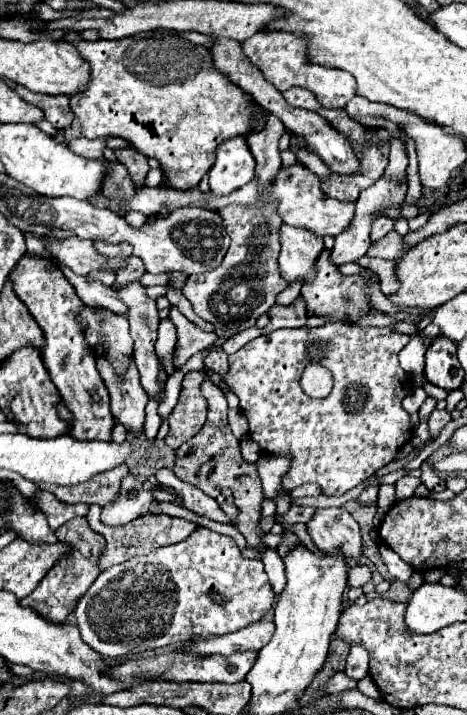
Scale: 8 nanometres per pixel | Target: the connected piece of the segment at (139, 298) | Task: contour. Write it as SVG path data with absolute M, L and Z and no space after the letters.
M130 256L126 258L128 266L124 270L120 270L116 274L116 280L122 288L114 288L118 292L118 296L126 302L126 306L130 308L128 312L128 322L130 322L130 334L134 338L134 360L136 360L136 368L138 368L138 374L140 374L140 384L142 388L146 390L148 398L156 400L158 404L164 400L164 390L162 390L162 382L158 380L158 374L160 374L160 364L158 364L158 356L154 352L154 342L158 338L158 324L160 324L160 318L158 318L158 308L156 308L156 302L150 300L146 294L144 294L144 286L138 282L138 278L146 272L144 270L144 264L136 258L136 256Z

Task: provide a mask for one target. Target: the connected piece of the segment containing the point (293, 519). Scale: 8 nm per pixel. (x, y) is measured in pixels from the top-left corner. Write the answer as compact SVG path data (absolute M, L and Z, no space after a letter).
M292 506L290 510L288 510L288 514L286 514L286 518L280 518L278 516L278 522L282 524L282 522L286 522L286 524L298 524L298 522L302 522L302 524L306 524L306 520L310 520L312 516L314 516L314 508L310 508L310 506Z

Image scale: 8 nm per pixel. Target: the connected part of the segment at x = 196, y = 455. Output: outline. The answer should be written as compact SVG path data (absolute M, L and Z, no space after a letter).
M204 378L202 384L202 394L208 400L208 420L204 424L204 428L190 438L188 442L184 442L178 450L176 450L176 466L174 466L174 474L188 482L194 484L196 488L200 488L204 494L216 498L220 494L222 488L230 488L232 496L234 496L234 506L238 508L238 518L236 518L236 528L244 534L248 548L256 548L260 550L260 556L266 550L266 544L262 542L264 532L260 530L258 522L260 522L260 508L262 508L262 484L256 472L256 466L248 464L242 454L240 454L240 442L234 438L234 434L230 432L228 426L228 404L226 398L222 394L220 388L216 388L210 378Z

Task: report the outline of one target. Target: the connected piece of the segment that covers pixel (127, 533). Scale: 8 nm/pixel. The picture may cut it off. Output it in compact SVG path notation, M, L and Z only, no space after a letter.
M90 506L90 512L86 516L88 524L92 524L92 528L96 532L100 532L104 538L106 538L106 548L100 556L100 564L98 568L100 570L106 570L114 564L122 564L124 560L130 560L132 556L140 556L140 554L148 554L148 552L154 552L156 548L162 548L162 546L170 546L170 544L176 544L180 540L186 540L194 530L196 530L196 524L194 522L188 522L184 518L174 518L174 516L166 516L166 514L158 514L158 516L152 516L152 514L144 514L140 518L136 518L134 522L126 524L126 526L116 526L116 528L108 528L104 526L98 518L96 518L96 510L98 506Z

